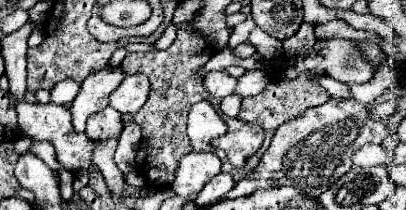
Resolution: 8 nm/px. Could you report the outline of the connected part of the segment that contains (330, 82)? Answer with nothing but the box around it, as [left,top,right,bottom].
[317,76,351,100]

